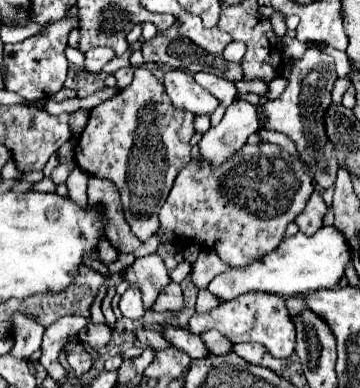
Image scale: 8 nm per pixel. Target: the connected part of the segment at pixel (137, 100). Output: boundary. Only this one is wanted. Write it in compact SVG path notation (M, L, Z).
M136 67L134 69L134 81L118 91L112 99L100 103L90 111L88 125L84 127L76 149L74 149L74 159L76 165L86 171L88 175L108 179L112 181L122 197L122 207L124 207L124 217L132 229L132 233L140 239L146 241L156 233L158 223L158 213L160 205L164 205L176 173L192 159L190 157L190 139L194 135L194 115L178 111L170 97L166 95L164 85L146 69L146 67Z

